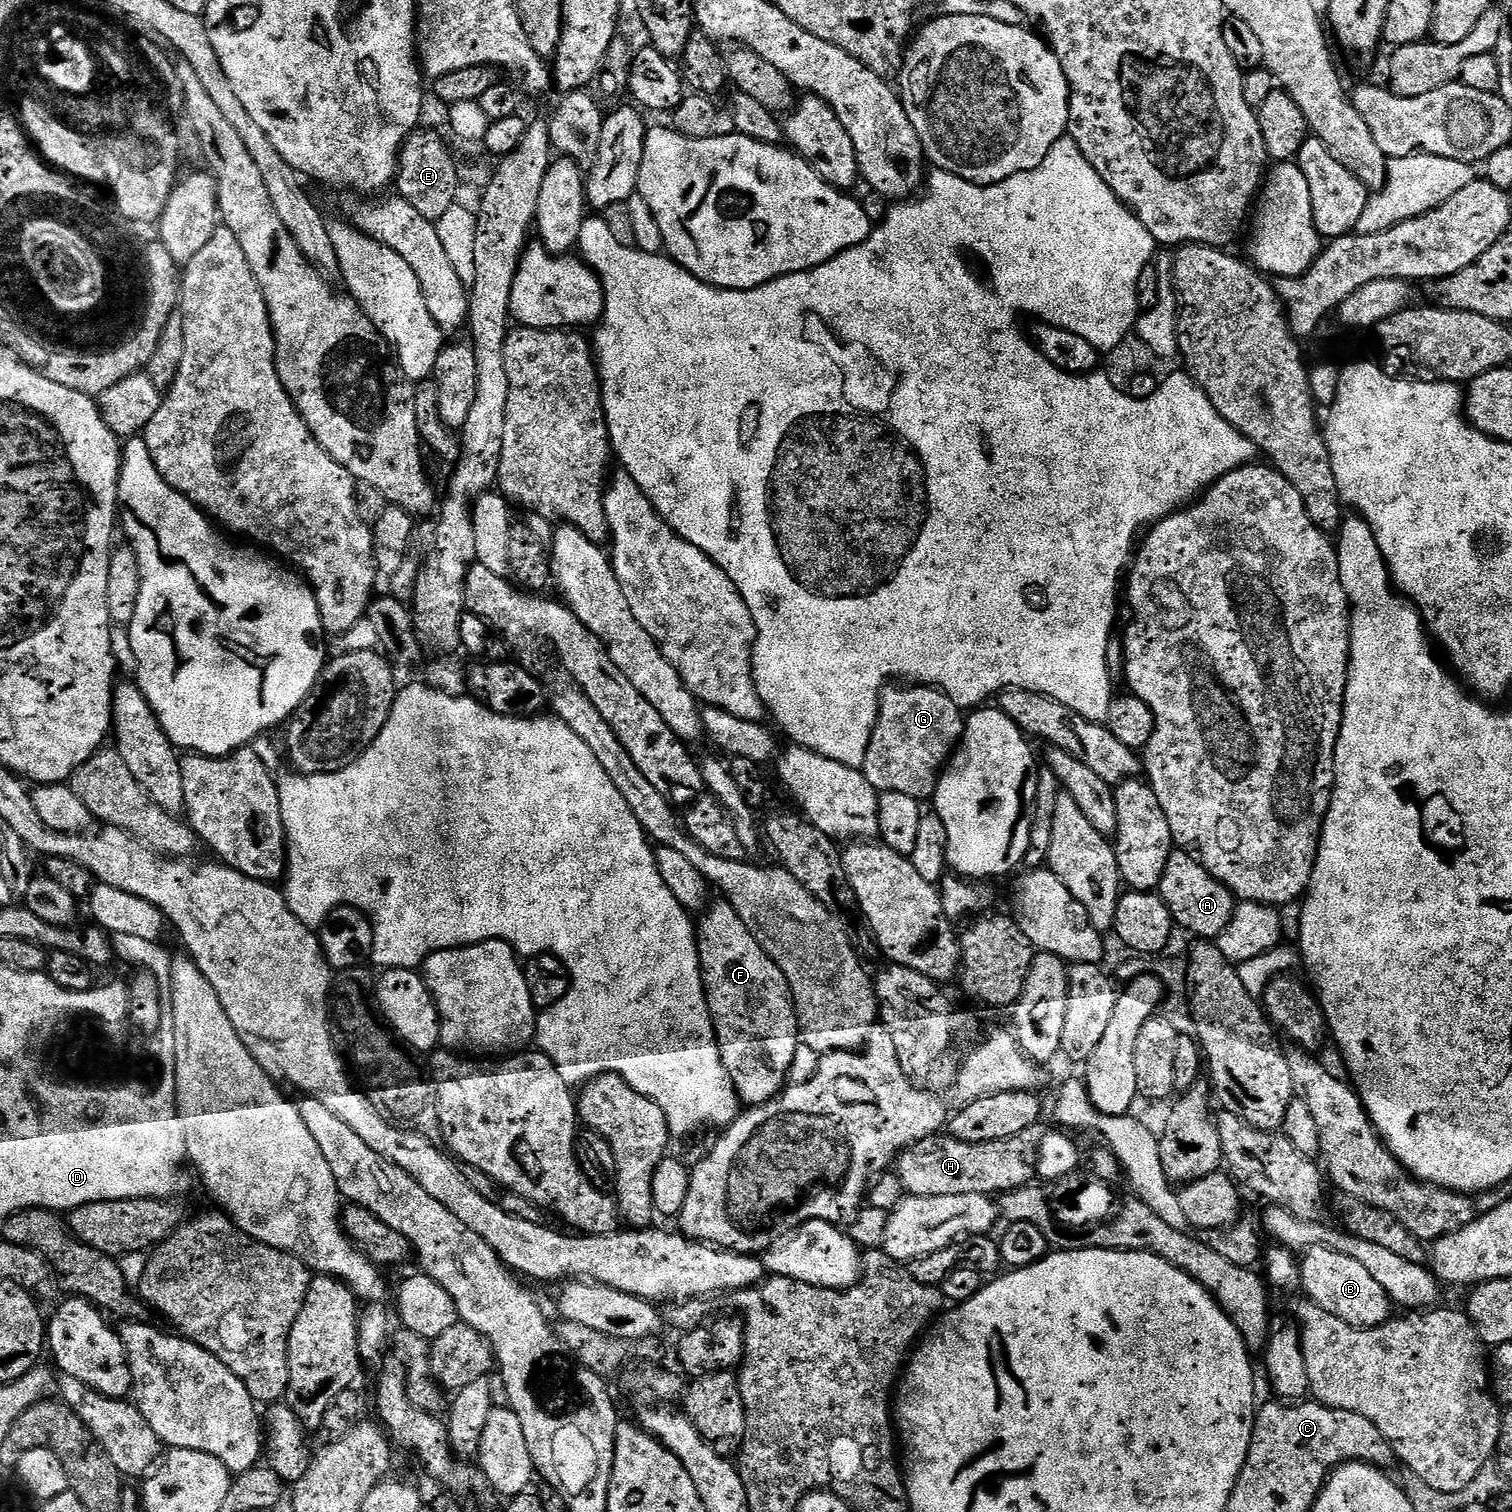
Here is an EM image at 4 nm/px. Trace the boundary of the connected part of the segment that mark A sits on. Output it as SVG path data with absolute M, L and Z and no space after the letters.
M1184 850L1173 851L1166 864L1158 895L1166 902L1177 929L1185 928L1204 942L1217 939L1230 926L1238 901L1222 882L1218 882L1195 855Z

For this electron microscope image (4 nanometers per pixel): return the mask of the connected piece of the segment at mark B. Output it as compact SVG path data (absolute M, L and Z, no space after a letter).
M1310 1248L1300 1260L1300 1287L1311 1303L1355 1328L1378 1328L1394 1316L1392 1299L1362 1262L1333 1248Z

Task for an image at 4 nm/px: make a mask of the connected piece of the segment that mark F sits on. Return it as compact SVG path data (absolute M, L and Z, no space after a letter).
M713 903L698 920L704 993L722 1064L734 1082L741 1105L763 1106L775 1100L789 1083L796 1049L802 1043L800 1023L786 974L758 946L758 938L746 930L746 922L738 918L734 906L719 903Z

